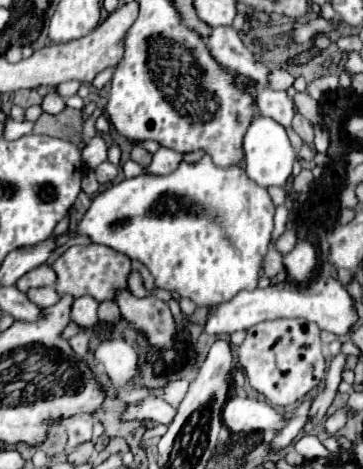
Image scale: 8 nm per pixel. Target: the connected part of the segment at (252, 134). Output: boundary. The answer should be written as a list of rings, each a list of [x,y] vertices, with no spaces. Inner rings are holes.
[[[254,117],[246,135],[244,135],[244,163],[246,163],[244,169],[246,169],[246,175],[262,187],[284,185],[288,181],[288,177],[292,175],[294,159],[296,159],[296,151],[290,145],[286,129],[270,117]]]

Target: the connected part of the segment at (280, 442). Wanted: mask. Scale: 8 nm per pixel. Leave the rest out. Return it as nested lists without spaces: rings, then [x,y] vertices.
[[[302,415],[302,417],[292,417],[290,419],[290,423],[270,441],[270,445],[272,445],[272,449],[284,449],[284,447],[288,447],[290,443],[294,443],[294,439],[302,433],[302,429],[304,429],[304,425],[308,423],[308,415]]]

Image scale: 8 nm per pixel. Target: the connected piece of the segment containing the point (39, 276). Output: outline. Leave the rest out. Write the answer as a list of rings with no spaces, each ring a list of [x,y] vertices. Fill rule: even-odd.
[[[42,265],[30,273],[26,273],[22,279],[18,279],[16,287],[20,291],[28,291],[28,289],[34,289],[34,287],[46,287],[46,285],[54,285],[56,281],[56,273],[52,271],[50,265]]]

